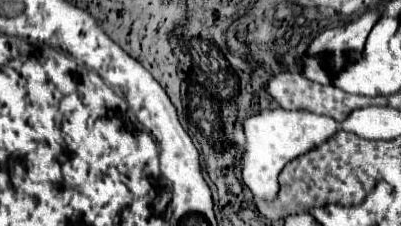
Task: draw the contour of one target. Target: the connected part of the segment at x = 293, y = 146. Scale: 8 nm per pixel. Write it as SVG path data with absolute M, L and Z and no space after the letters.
M264 109L260 113L254 113L250 115L246 121L244 121L244 135L246 135L246 145L244 145L244 153L242 153L242 159L240 159L240 177L242 177L242 183L256 195L256 197L264 197L264 199L272 199L276 193L278 193L278 173L282 171L282 167L298 157L298 155L304 155L306 151L310 151L312 147L320 145L322 141L330 139L342 125L336 123L334 119L330 117L324 117L324 115L314 115L314 113L308 113L308 111L282 111L282 109Z

